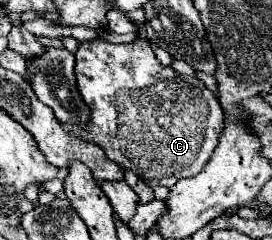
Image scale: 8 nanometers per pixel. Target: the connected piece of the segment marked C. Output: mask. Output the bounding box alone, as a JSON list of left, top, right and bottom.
[62,37,224,187]

